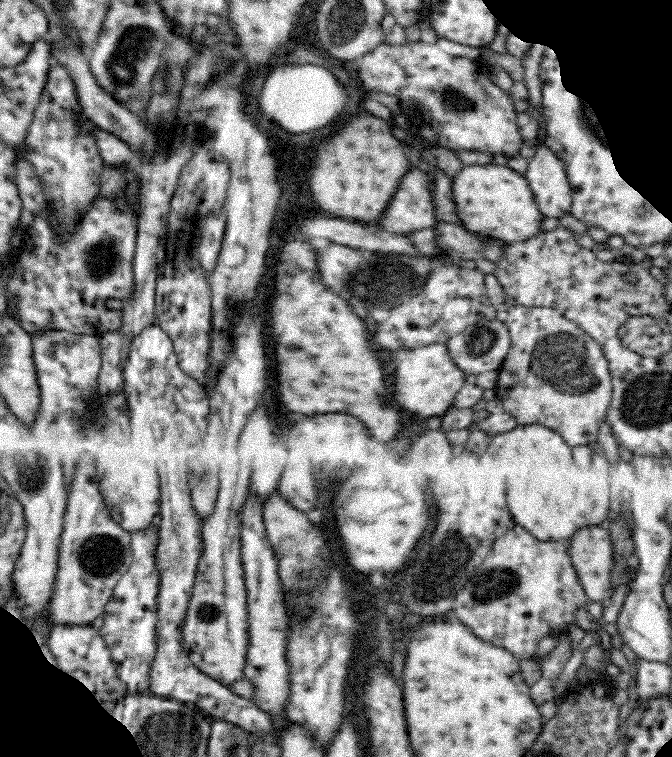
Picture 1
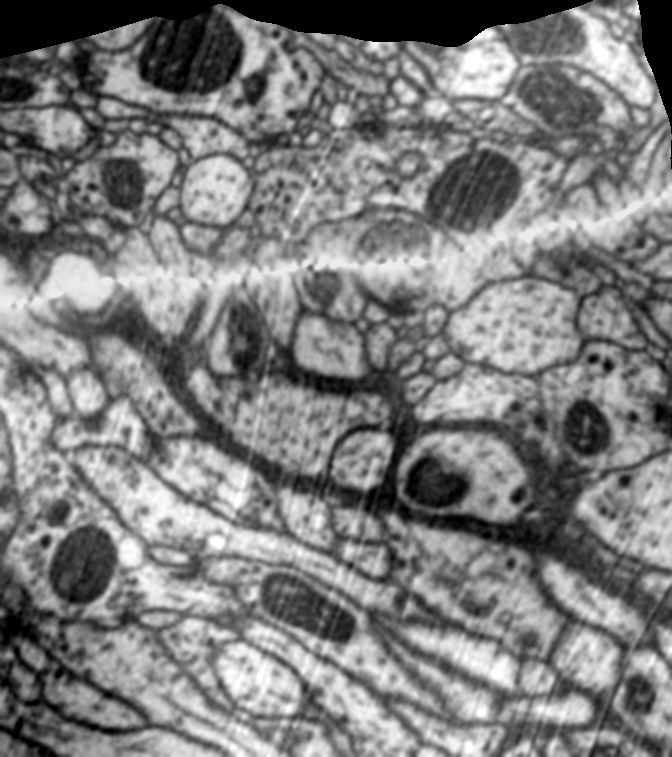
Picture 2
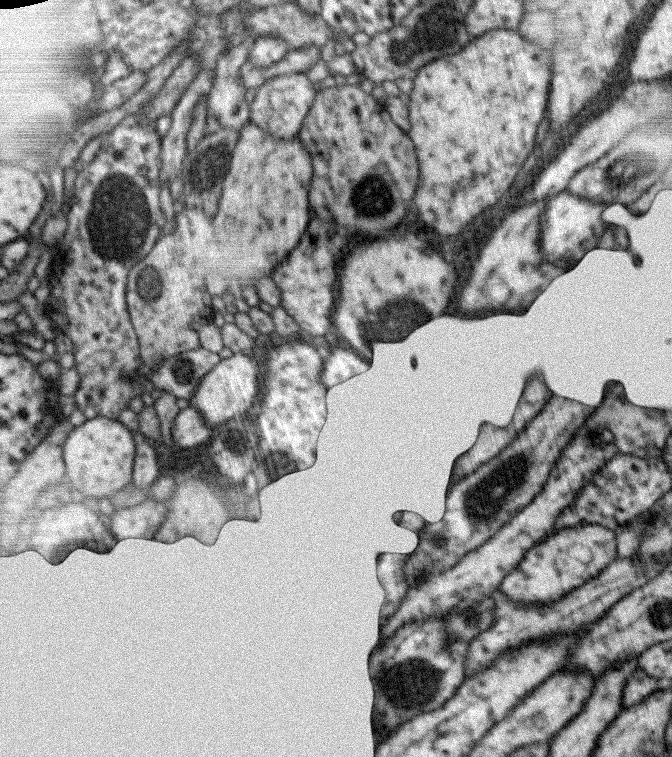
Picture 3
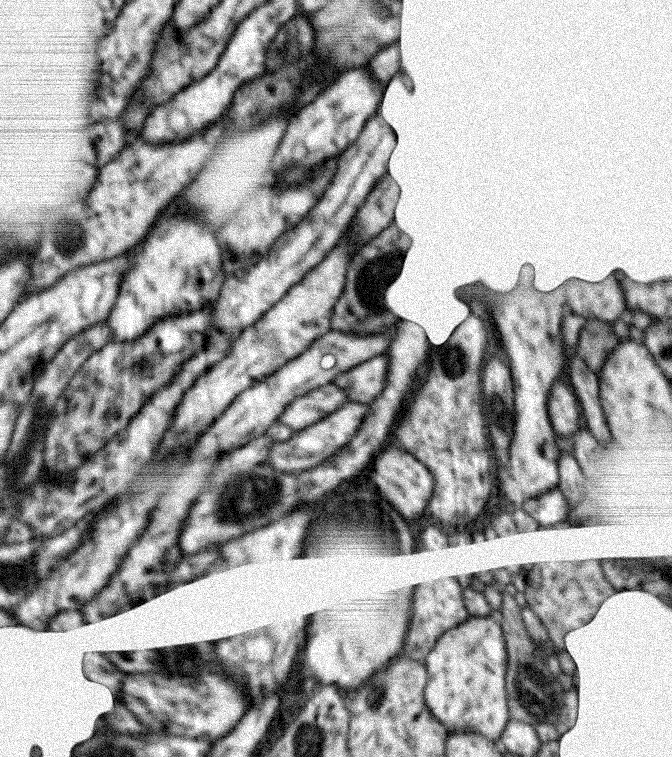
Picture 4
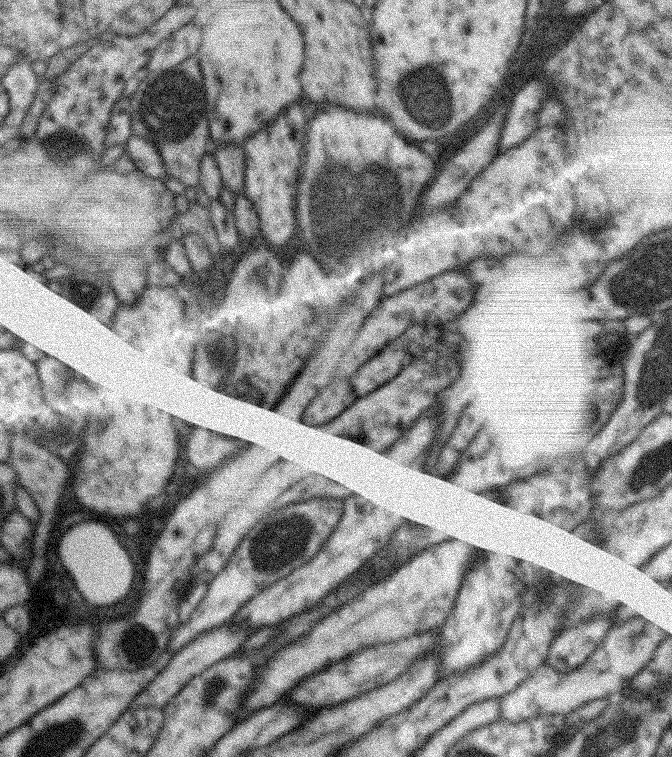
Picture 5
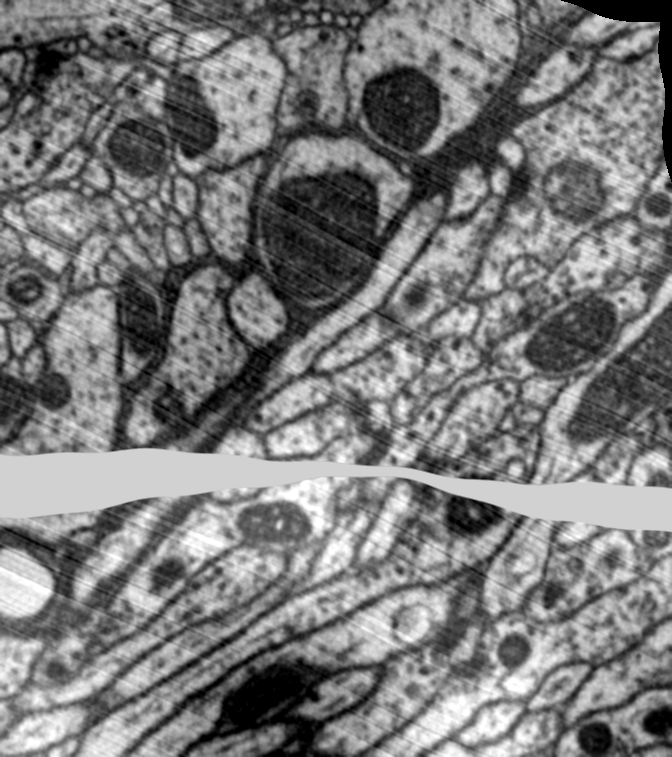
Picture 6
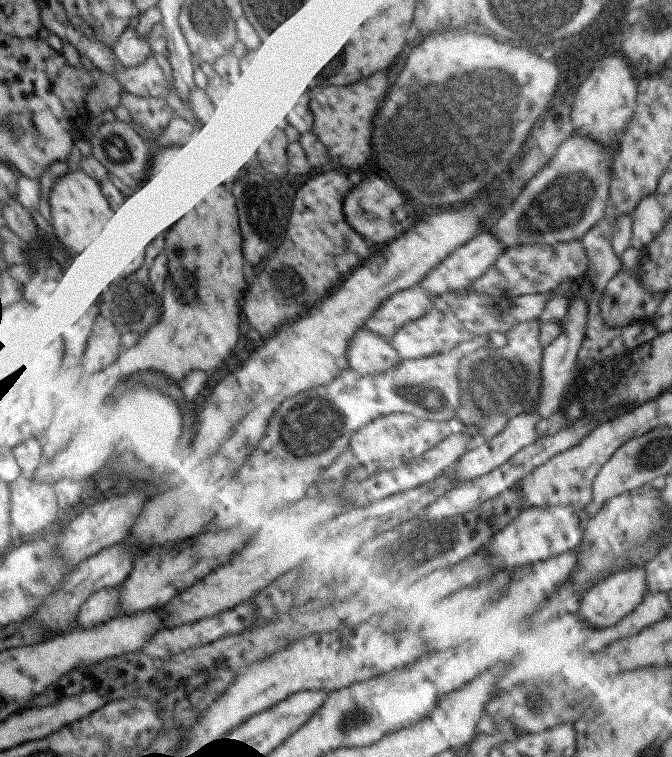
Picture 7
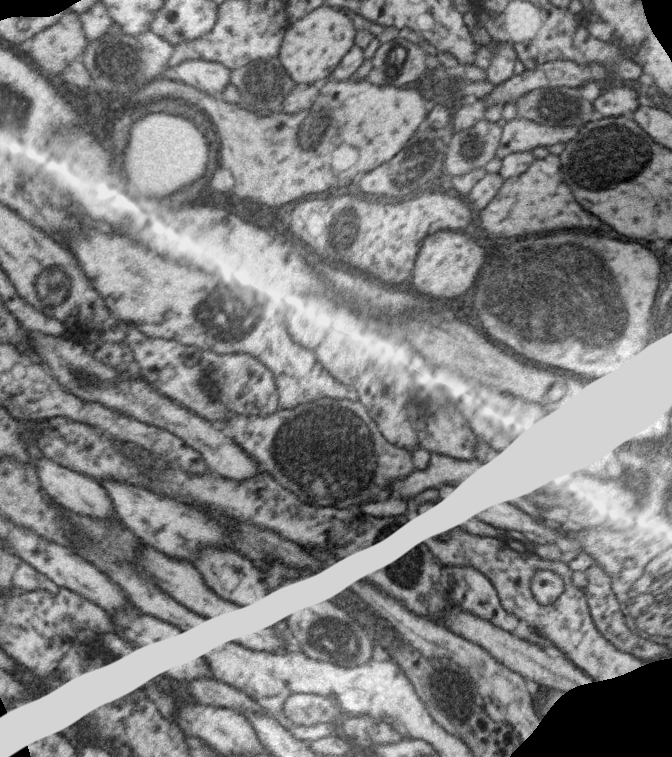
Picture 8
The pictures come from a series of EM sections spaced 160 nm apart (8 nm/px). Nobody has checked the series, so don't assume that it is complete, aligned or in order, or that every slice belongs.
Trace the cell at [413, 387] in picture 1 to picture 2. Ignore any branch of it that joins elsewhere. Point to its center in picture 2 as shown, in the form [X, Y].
[333, 350]

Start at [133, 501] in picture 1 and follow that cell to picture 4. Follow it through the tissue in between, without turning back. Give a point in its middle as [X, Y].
[182, 266]

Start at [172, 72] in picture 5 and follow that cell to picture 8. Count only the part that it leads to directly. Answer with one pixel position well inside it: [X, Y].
[564, 107]

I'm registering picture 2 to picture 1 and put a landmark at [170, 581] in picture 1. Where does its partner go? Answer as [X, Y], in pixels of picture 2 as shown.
[383, 710]

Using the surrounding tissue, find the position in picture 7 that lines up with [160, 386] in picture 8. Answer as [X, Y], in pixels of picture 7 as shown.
[359, 504]

